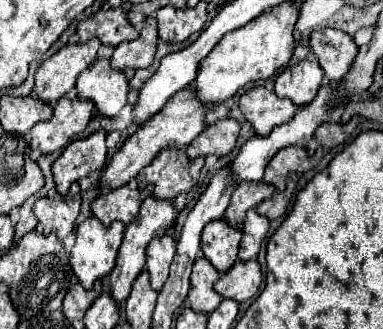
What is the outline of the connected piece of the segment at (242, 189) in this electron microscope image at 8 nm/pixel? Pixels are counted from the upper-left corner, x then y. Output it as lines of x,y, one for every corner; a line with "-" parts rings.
263,182
253,184
239,184
231,196
229,208
225,210
225,222
237,230
241,230
241,224
245,220
245,212
249,208
255,208
259,202
271,198
275,192
273,186

